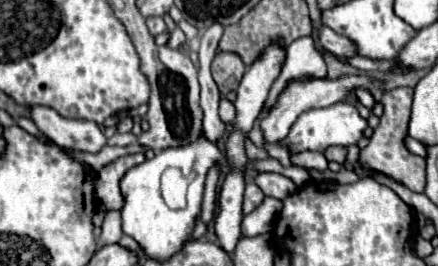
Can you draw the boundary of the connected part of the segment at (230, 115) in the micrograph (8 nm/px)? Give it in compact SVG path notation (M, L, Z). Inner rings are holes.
M228 99L220 101L220 119L228 125L232 125L236 121L236 107Z

